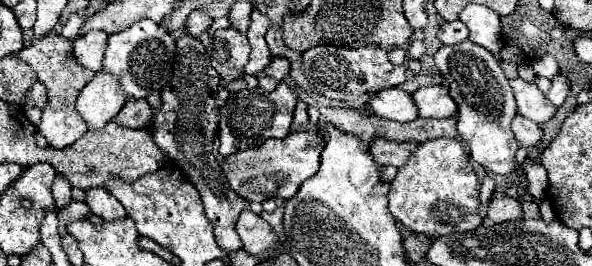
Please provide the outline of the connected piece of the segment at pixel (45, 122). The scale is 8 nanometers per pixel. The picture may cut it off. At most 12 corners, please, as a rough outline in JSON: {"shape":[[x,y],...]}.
{"shape":[[48,32],[18,58],[48,88],[40,134],[52,148],[88,128],[78,92],[94,78],[72,42]]}

